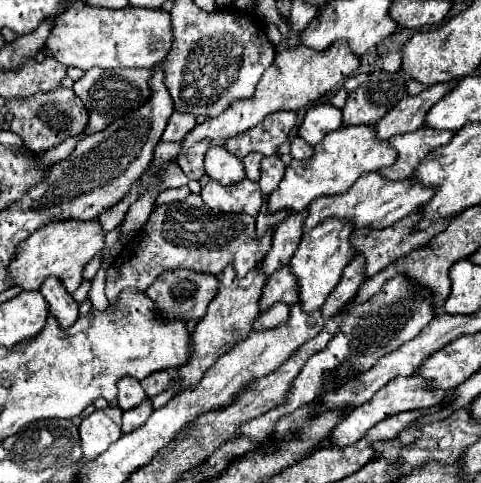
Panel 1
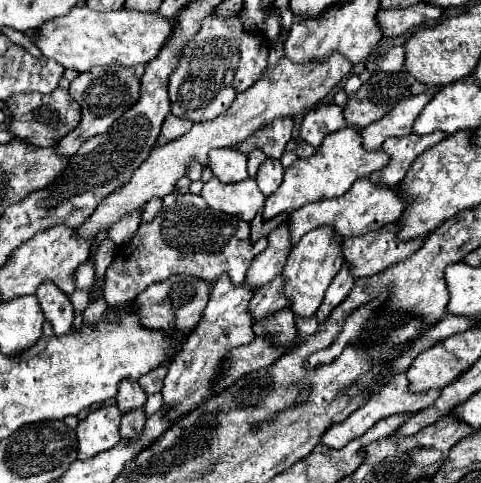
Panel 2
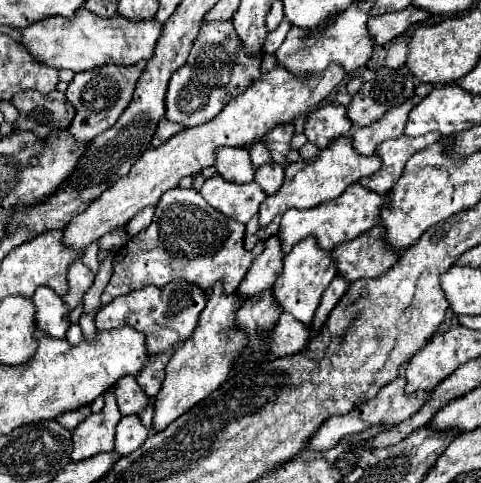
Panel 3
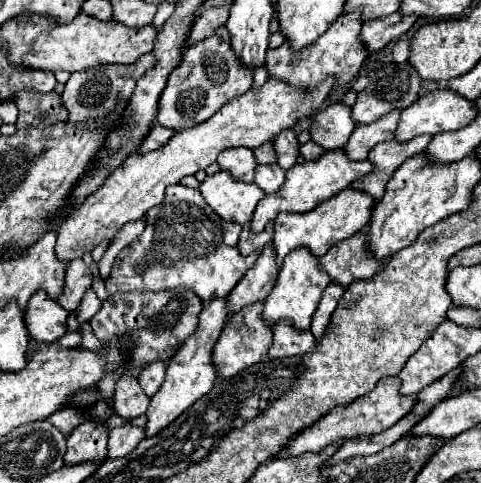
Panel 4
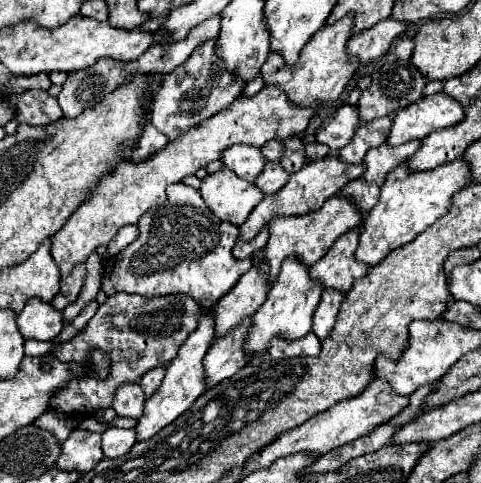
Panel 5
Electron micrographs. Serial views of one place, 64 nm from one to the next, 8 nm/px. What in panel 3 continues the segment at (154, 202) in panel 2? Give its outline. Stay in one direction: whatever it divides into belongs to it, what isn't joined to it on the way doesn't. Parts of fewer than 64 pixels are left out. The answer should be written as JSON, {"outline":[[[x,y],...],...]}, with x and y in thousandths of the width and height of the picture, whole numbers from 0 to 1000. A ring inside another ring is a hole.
{"outline":[[[304,427],[304,431],[295,431],[295,435],[266,460],[266,484],[270,484],[270,493],[283,489],[283,480],[295,480],[295,476],[312,464],[312,455],[316,455],[316,447],[320,447],[320,435],[324,435],[324,427]]]}

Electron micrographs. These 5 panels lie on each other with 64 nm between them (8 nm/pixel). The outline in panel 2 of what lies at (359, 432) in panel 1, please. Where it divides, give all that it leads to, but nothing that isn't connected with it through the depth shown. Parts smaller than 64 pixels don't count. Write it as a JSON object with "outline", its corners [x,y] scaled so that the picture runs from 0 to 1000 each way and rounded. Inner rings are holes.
{"outline":[[[823,774],[807,795],[798,795],[798,803],[790,803],[786,812],[778,812],[778,816],[769,820],[769,828],[765,828],[757,841],[748,841],[740,853],[732,853],[715,874],[707,874],[707,878],[682,886],[682,894],[669,903],[669,919],[674,919],[674,923],[686,923],[686,928],[715,928],[715,919],[732,915],[736,907],[748,907],[748,903],[753,903],[765,886],[773,886],[786,870],[807,865],[807,861],[815,861],[815,857],[836,857],[836,853],[861,857],[861,853],[881,849],[881,845],[890,845],[894,836],[902,836],[911,820],[915,820],[911,807],[906,807],[906,812],[902,812],[902,807],[890,807],[890,812],[857,812],[848,783],[844,783],[840,774]]]}

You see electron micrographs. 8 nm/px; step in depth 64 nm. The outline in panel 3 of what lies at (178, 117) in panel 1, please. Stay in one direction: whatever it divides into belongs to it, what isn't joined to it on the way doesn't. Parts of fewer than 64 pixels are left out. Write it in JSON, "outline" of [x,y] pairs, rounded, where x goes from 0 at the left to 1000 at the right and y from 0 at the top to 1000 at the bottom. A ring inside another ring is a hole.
{"outline":[[[333,248],[333,257],[328,257],[328,269],[324,269],[324,277],[320,277],[320,290],[316,290],[316,302],[333,302],[337,294],[345,294],[349,286],[358,286],[362,277],[370,277],[370,273],[378,273],[378,265],[374,265],[374,257],[358,257],[353,248]]]}

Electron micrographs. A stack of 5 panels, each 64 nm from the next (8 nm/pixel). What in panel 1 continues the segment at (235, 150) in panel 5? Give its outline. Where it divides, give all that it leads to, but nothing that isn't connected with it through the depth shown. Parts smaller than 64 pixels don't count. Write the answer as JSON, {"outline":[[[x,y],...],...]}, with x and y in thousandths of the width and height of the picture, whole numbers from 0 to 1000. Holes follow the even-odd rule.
{"outline":[[[462,302],[457,306],[437,306],[424,323],[424,352],[428,360],[457,377],[462,385],[478,385],[491,381],[499,373],[507,373],[507,340],[499,327],[491,327],[486,319],[470,315]]]}

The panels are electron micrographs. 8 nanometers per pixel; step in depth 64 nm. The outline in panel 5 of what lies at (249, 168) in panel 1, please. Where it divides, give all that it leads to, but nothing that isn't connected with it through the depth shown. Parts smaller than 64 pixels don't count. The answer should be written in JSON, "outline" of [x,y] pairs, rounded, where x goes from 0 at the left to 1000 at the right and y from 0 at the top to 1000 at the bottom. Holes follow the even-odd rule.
{"outline":[[[561,290],[561,294],[549,298],[541,311],[545,311],[549,331],[561,331],[561,335],[578,335],[582,323],[586,323],[586,298],[582,298],[578,290]]]}

